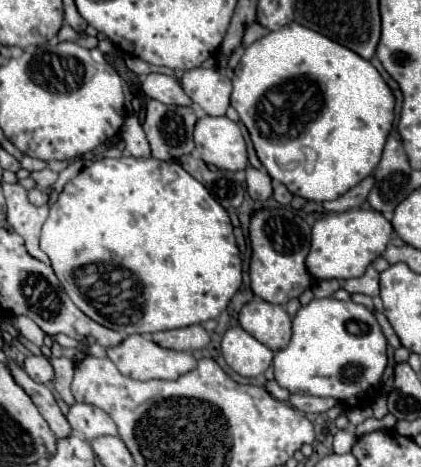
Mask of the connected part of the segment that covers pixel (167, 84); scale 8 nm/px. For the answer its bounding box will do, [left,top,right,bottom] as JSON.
[141,73,193,105]

